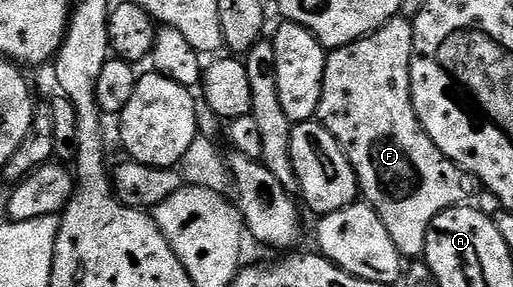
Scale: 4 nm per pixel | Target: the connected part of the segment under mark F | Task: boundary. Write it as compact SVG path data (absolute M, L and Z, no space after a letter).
M401 16L391 18L389 22L383 24L378 30L373 30L368 36L364 36L360 40L356 40L347 46L341 46L335 50L329 51L326 55L326 67L324 68L324 84L322 85L322 95L320 96L320 104L316 115L317 121L321 122L324 128L328 128L328 132L332 132L332 136L337 140L338 147L341 148L348 156L348 160L352 164L352 168L358 177L358 189L361 197L365 199L369 205L374 207L379 216L384 220L384 228L388 228L388 236L392 236L392 244L396 244L396 248L402 254L403 259L418 260L426 253L426 237L428 236L428 228L432 224L432 220L436 216L440 216L440 212L451 210L453 206L461 206L471 201L477 190L480 190L480 183L477 178L466 173L462 167L455 164L451 158L445 158L440 152L440 148L436 148L436 144L426 134L426 129L418 122L418 117L414 111L414 101L410 95L410 61L412 60L412 48L414 47L414 28L411 19Z

